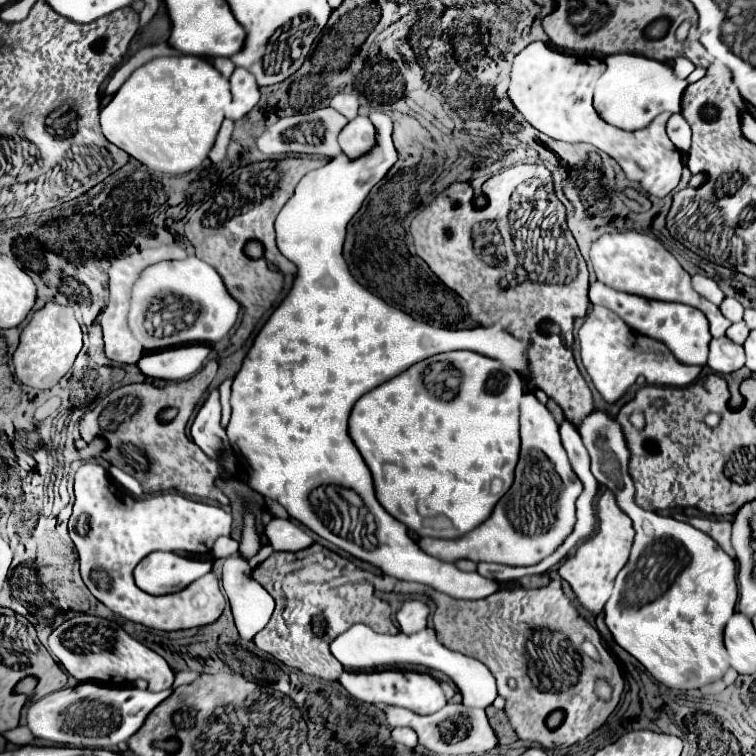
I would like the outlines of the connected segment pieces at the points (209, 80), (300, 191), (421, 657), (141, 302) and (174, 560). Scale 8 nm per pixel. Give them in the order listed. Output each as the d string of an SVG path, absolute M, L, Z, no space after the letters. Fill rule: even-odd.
M194 55L158 57L136 69L118 89L110 103L100 111L100 127L110 143L124 149L130 157L148 165L150 171L166 175L184 175L202 165L208 157L216 133L224 119L224 107L230 103L230 83L208 61Z
M370 113L374 121L376 145L364 157L350 159L340 153L330 159L328 165L310 171L296 187L292 199L276 217L276 241L280 253L298 265L294 287L286 299L270 315L262 331L256 335L252 349L248 351L242 369L232 383L232 419L226 427L232 447L244 455L248 463L248 485L264 497L276 499L296 521L312 529L322 539L348 551L350 555L378 567L382 573L400 579L430 585L454 599L484 599L498 591L498 583L482 577L480 573L464 573L454 563L438 561L420 549L420 545L408 535L404 523L388 515L374 497L372 475L348 437L348 415L352 405L374 387L400 375L410 365L428 359L436 353L468 349L480 355L488 355L516 371L526 383L528 391L536 387L530 377L530 361L526 349L518 337L502 327L474 327L474 329L438 329L428 323L412 319L408 313L384 303L380 297L366 291L348 271L342 257L342 245L346 237L348 221L358 213L372 187L388 173L396 163L396 149L392 145L392 121L386 113Z
M354 625L340 637L336 637L330 643L332 655L344 665L346 671L378 671L382 667L396 667L396 665L422 665L428 669L442 671L444 675L448 673L484 673L488 669L484 663L466 657L462 653L446 649L438 641L378 641L376 631L370 629L368 625Z
M198 257L160 261L140 273L132 287L128 325L146 351L170 349L184 343L216 343L234 325L240 305L226 291L220 275Z
M154 551L136 565L134 581L150 595L166 595L184 589L210 569L210 561L194 561L176 553Z

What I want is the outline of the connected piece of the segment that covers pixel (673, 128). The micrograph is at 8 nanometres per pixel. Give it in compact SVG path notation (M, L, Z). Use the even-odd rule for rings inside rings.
M672 115L668 119L668 137L674 141L674 145L680 151L690 149L690 125L682 115Z

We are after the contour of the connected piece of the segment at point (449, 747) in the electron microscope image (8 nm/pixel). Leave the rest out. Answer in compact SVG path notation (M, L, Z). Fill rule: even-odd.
M446 705L434 715L416 715L402 707L388 707L386 709L386 721L390 727L412 727L418 733L420 745L426 749L440 753L440 755L472 755L472 753L484 753L496 747L498 739L486 719L486 713L480 709L466 709L464 705Z

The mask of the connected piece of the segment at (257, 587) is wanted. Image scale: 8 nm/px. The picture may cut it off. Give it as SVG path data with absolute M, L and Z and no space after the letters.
M238 555L236 557L229 556L225 559L221 581L224 595L230 601L232 615L234 615L240 637L242 639L254 639L254 635L268 625L268 621L270 621L272 613L274 613L274 599L270 597L270 593L258 581L252 579L250 565L244 559L240 559Z

